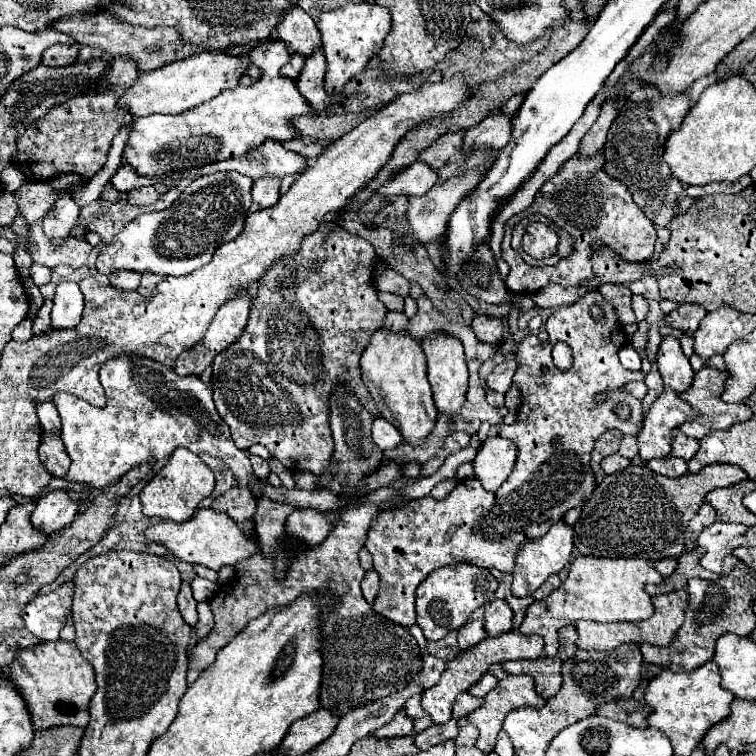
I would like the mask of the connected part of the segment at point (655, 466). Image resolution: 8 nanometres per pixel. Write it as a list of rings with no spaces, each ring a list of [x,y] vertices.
[[[665,456],[665,458],[653,458],[647,462],[647,468],[657,472],[657,474],[665,474],[665,476],[671,476],[671,478],[677,478],[677,476],[683,476],[687,474],[687,462],[683,462],[681,458],[677,456]]]

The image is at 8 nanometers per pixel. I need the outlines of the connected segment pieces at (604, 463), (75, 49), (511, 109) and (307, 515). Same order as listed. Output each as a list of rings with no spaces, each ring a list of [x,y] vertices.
[[[611,454],[611,456],[601,460],[601,468],[603,468],[605,474],[615,474],[615,472],[627,468],[629,464],[631,464],[631,460],[627,460],[627,458],[619,456],[619,454]]]
[[[55,44],[45,50],[41,64],[49,68],[61,68],[75,64],[79,54],[79,44]]]
[[[518,94],[511,97],[499,109],[500,112],[508,116],[514,115],[516,111],[519,109],[520,105],[522,104],[524,97],[525,97],[525,94]]]
[[[295,510],[287,516],[287,534],[303,544],[319,544],[331,530],[331,518],[315,510]]]

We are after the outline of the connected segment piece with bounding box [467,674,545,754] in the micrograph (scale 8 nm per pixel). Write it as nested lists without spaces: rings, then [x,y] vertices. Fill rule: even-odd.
[[[505,676],[499,680],[497,688],[493,688],[487,696],[481,708],[473,710],[467,720],[477,726],[479,738],[475,746],[481,752],[493,752],[495,738],[501,730],[503,716],[515,708],[523,706],[543,706],[545,700],[535,692],[531,676]]]

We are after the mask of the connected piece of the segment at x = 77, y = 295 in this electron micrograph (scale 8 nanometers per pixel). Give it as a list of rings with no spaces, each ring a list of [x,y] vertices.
[[[61,282],[55,290],[51,326],[73,328],[79,324],[83,312],[83,294],[75,282]]]

